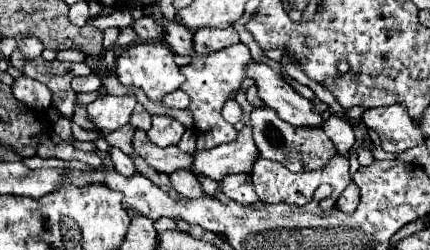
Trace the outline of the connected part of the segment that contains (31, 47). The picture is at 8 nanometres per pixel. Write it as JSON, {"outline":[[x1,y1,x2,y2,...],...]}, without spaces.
{"outline":[[28,37,28,39,20,41,18,49,24,53,26,61,30,61,30,59,34,59,34,57,40,57,40,55,42,55,44,45,42,45,42,43,40,43,36,37]]}

